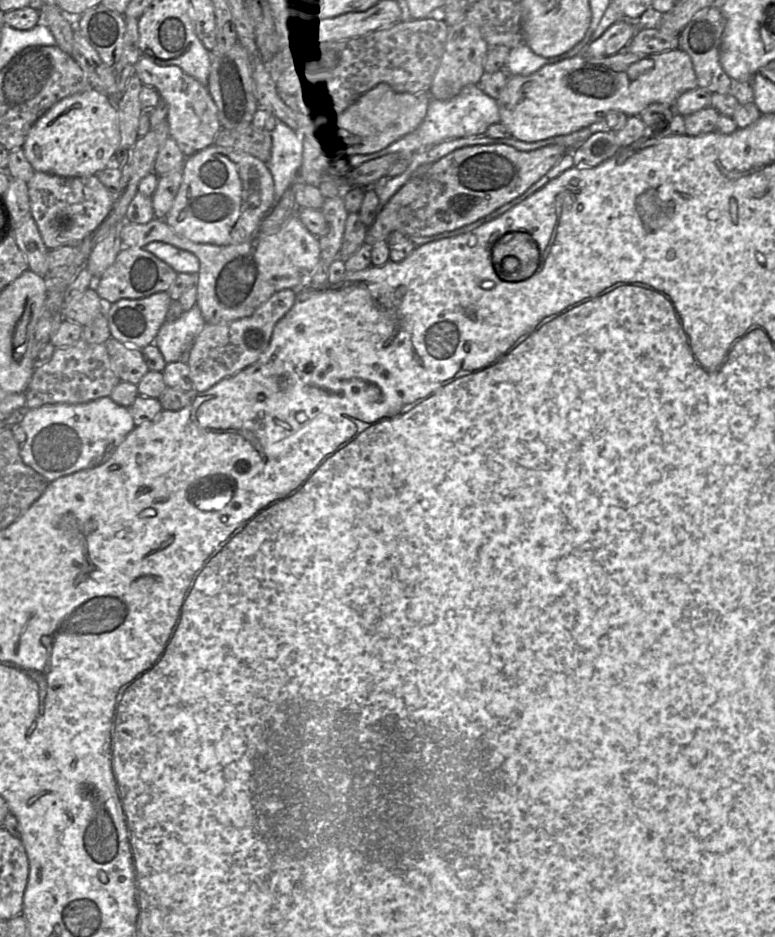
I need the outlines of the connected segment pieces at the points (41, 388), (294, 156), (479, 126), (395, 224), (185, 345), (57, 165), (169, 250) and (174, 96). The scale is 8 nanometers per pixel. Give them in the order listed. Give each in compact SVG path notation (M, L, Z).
M82 338L71 346L56 348L49 361L38 364L25 391L25 407L45 404L81 404L108 397L120 382L112 369L105 344L90 344Z
M277 122L272 136L272 149L266 163L274 182L275 205L299 179L303 162L303 136L283 122Z
M469 84L453 98L445 101L431 99L426 116L420 126L386 148L371 154L364 154L364 161L380 158L396 152L416 153L435 146L445 140L484 135L488 127L500 122L497 101L486 95L479 84Z
M505 144L465 146L454 150L429 166L421 166L381 207L367 229L364 243L372 246L385 241L391 232L399 231L408 237L433 236L471 224L522 195L543 177L568 152L564 146L548 145L532 151L520 151Z
M197 305L184 312L176 321L165 322L154 341L165 362L186 362L188 352L205 324Z
M94 89L63 98L49 109L31 127L22 147L25 157L35 172L43 172L60 177L97 176L108 167L120 143L118 110L107 95Z
M164 242L149 243L144 249L167 263L177 273L197 275L199 272L199 260L191 252L179 249Z
M140 56L134 70L142 84L156 89L167 103L166 120L169 125L169 136L177 142L186 158L214 145L215 138L222 128L217 117L217 108L207 86L177 66L160 66L144 56Z

